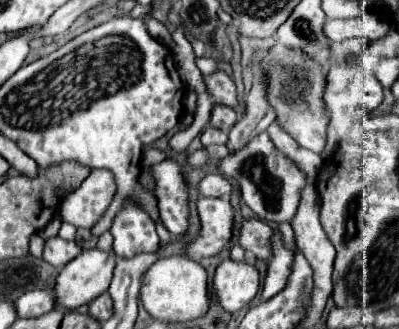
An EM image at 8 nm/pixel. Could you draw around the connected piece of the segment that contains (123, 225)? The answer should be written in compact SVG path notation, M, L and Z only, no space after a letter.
M134 200L126 202L110 232L114 236L114 252L118 258L138 256L140 252L158 252L156 226Z

